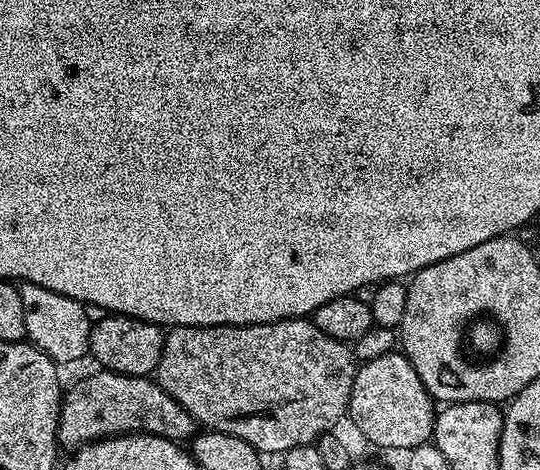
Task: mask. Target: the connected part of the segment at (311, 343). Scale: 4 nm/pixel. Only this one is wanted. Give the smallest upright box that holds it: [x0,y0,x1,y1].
[156,318,356,453]

